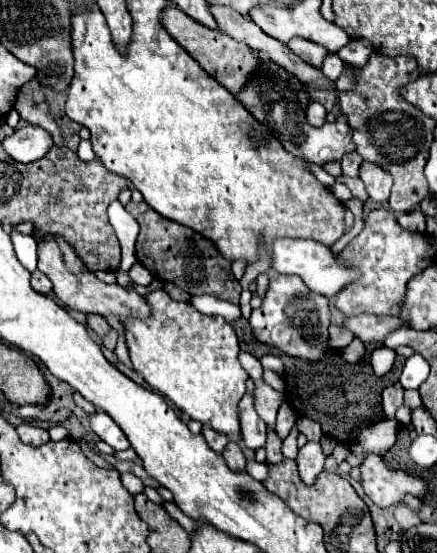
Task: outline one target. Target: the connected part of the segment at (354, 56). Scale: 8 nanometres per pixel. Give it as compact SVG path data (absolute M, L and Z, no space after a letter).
M352 39L346 47L342 47L336 55L344 61L344 63L348 63L348 65L352 65L352 67L364 67L366 63L368 63L368 59L370 59L370 55L374 53L374 47L368 43L368 41L364 41L364 39Z

